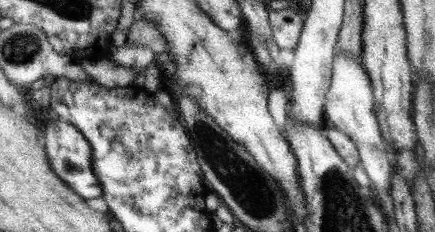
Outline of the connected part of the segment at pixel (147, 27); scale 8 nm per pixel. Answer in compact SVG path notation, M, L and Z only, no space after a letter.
M139 16L126 31L125 44L149 47L155 56L168 50L167 41L163 38L158 26L153 21Z

